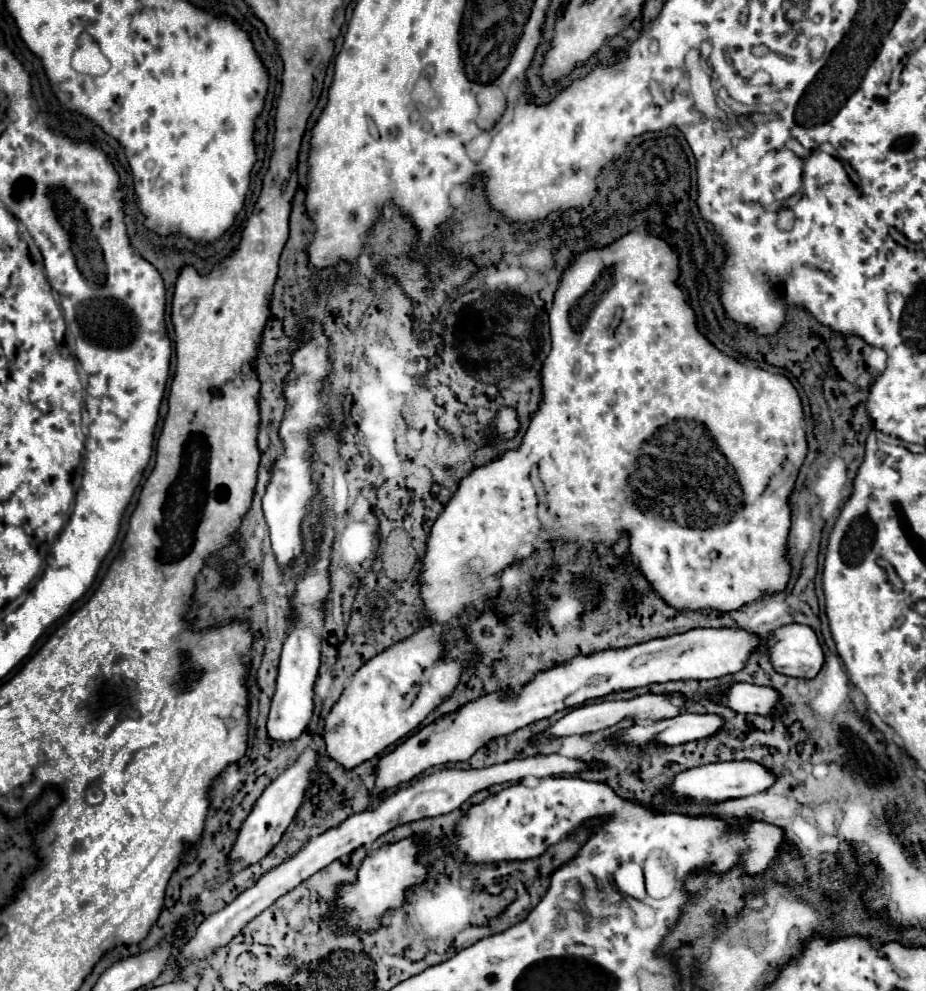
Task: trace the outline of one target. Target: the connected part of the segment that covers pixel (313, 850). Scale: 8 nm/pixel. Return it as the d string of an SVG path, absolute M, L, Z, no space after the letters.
M550 754L550 756L534 756L534 758L526 758L526 760L510 760L506 764L498 764L498 766L490 766L490 768L482 768L482 770L440 770L436 774L430 774L430 776L406 786L406 788L400 788L392 796L384 798L376 810L366 810L366 812L354 814L346 822L342 822L338 828L328 830L322 836L312 838L296 856L292 856L288 862L280 864L278 868L270 870L268 874L264 874L256 882L256 886L244 890L224 910L220 910L220 912L212 914L210 918L206 918L198 926L196 936L182 950L174 950L172 952L170 964L178 964L180 956L184 956L188 960L192 960L192 958L202 960L202 958L214 954L216 948L220 948L226 942L230 942L230 938L234 938L246 926L248 920L252 920L262 910L266 910L276 898L280 898L282 894L286 894L292 888L296 888L302 880L310 878L312 874L316 874L318 870L328 866L330 862L354 852L360 846L372 844L378 836L382 836L384 832L388 832L390 828L394 828L398 824L414 822L414 820L428 818L428 816L448 814L448 812L460 808L478 790L484 790L484 788L494 786L494 784L520 782L526 776L536 776L536 778L548 778L548 776L560 776L560 774L574 776L576 772L580 772L580 768L584 768L584 764L580 764L580 760L566 758L566 756L560 756L560 754Z

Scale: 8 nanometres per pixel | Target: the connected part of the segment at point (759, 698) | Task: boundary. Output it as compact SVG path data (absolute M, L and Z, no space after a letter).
M734 684L726 696L718 698L718 702L730 706L734 712L750 712L760 716L772 716L780 702L780 692L766 686L754 686L754 684Z

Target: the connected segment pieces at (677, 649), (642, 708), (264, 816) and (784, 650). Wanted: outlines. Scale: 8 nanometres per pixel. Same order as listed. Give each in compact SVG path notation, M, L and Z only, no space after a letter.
M694 628L684 634L656 638L622 650L604 650L592 656L576 656L566 664L558 664L552 670L540 672L512 698L488 694L424 726L418 734L410 736L406 742L402 742L378 760L374 768L374 786L370 788L370 796L378 798L386 790L398 788L400 784L408 784L432 766L466 762L488 740L510 734L536 720L548 718L558 710L580 706L586 700L656 682L708 680L736 674L740 672L740 668L744 668L744 660L748 660L748 656L752 656L752 652L760 644L760 636L744 628Z
M642 694L630 700L612 700L612 702L598 702L598 704L586 704L580 706L576 710L572 710L570 714L566 714L564 718L560 718L556 724L552 724L552 728L540 736L536 736L536 740L544 740L544 738L552 738L552 736L572 736L572 734L588 734L588 732L596 732L608 726L614 726L620 720L668 720L672 716L680 716L684 714L684 694Z
M306 750L296 762L294 766L290 766L288 770L284 770L264 792L262 796L256 800L252 812L248 814L248 818L242 822L240 830L238 830L238 838L228 854L228 864L230 866L252 866L256 862L260 862L282 838L284 830L288 828L288 824L292 822L298 806L304 800L304 792L314 776L314 768L316 768L316 752L314 750Z
M788 624L766 638L774 670L794 678L816 678L824 666L824 650L810 626Z

